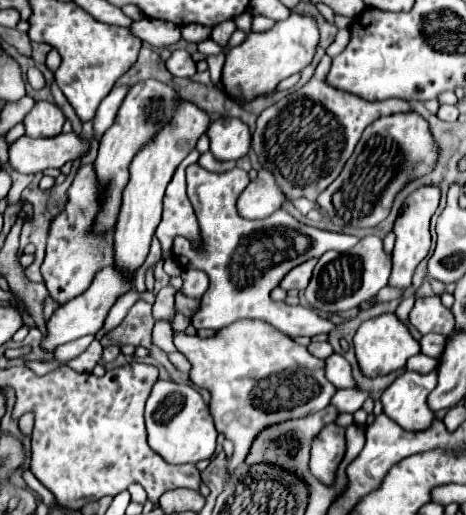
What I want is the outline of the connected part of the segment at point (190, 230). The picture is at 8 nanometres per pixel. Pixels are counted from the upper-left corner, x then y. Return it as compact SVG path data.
M192 152L184 158L184 162L176 168L172 182L166 188L164 196L164 214L162 222L156 228L156 236L160 241L162 253L170 250L177 236L188 238L194 248L202 248L202 236L198 228L196 214L186 196L186 168L198 160L198 152Z

